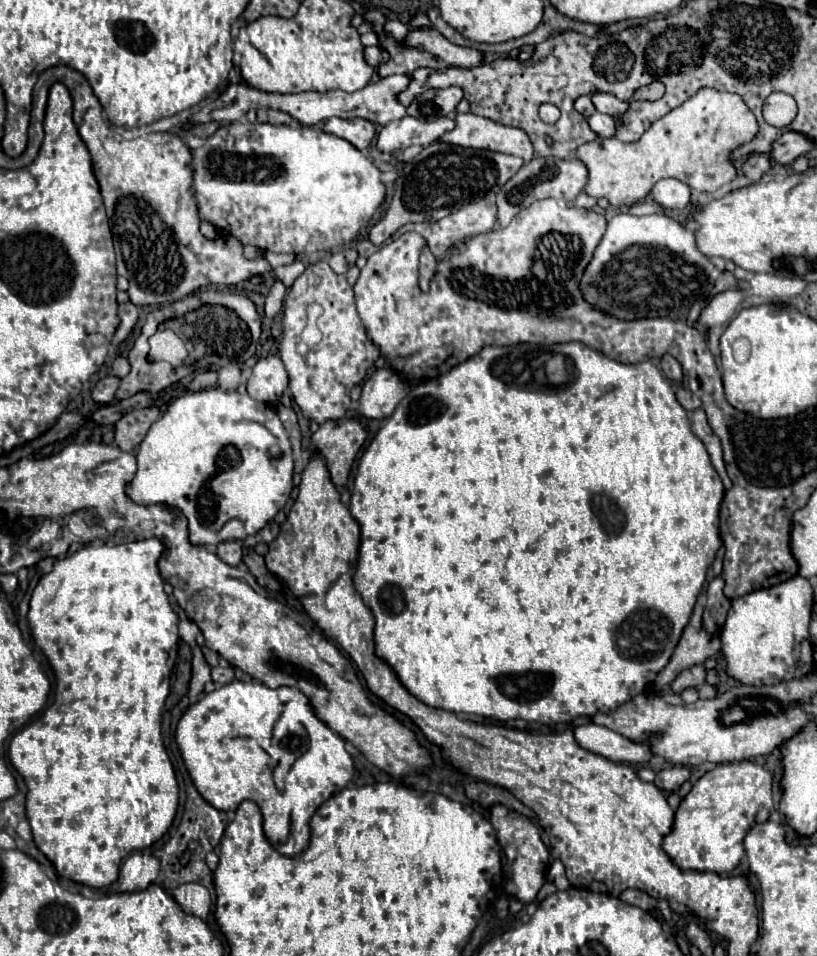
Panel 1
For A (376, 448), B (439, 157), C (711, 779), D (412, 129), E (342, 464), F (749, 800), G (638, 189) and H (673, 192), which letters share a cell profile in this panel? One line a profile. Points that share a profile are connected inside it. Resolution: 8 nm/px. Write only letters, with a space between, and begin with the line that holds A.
A
B
C F
D
E
G
H

